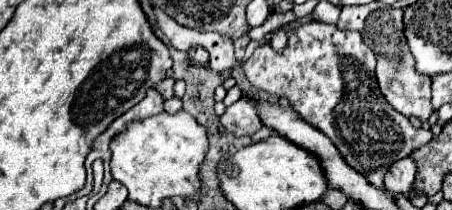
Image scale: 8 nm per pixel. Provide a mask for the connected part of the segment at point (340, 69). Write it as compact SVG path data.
M310 22L310 24L304 24L304 26L288 32L288 46L282 54L276 54L270 45L264 44L254 50L254 54L242 66L244 66L246 78L250 80L252 86L256 86L258 90L264 90L272 96L288 98L290 106L310 126L318 128L332 140L332 144L338 148L338 152L342 154L346 164L352 166L362 176L366 176L366 180L372 186L376 186L378 190L386 190L384 174L396 160L410 156L416 148L420 148L432 140L430 130L414 128L404 114L396 112L386 102L386 98L382 96L382 92L378 88L376 76L374 76L374 66L376 66L374 52L368 44L364 44L364 40L358 32L340 30L336 26L322 24L322 22Z

